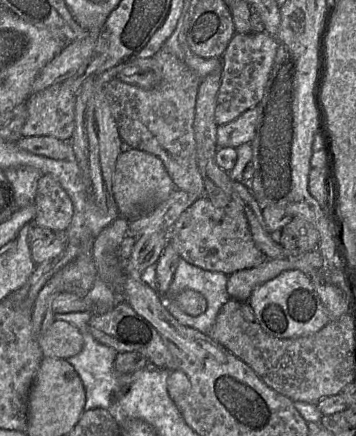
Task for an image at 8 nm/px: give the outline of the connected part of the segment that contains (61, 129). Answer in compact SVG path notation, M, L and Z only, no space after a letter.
M63 83L32 93L24 102L27 119L21 137L51 136L70 140L77 94Z

